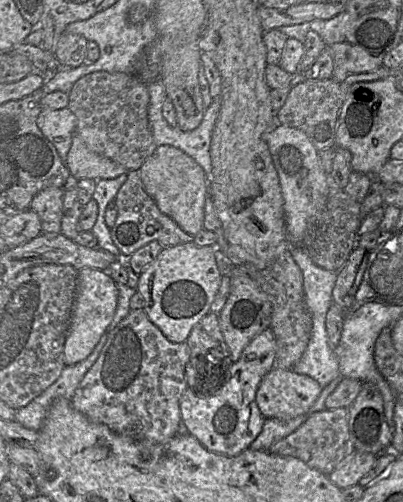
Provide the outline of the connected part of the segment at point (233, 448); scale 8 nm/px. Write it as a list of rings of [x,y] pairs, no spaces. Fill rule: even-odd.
[[[270,327],[265,329],[243,349],[240,358],[234,363],[226,363],[226,367],[214,384],[213,391],[208,396],[195,395],[192,388],[187,388],[180,398],[181,423],[184,423],[188,434],[196,438],[206,449],[235,456],[249,448],[263,428],[265,417],[256,403],[256,391],[263,377],[273,368],[276,354],[276,339]]]

